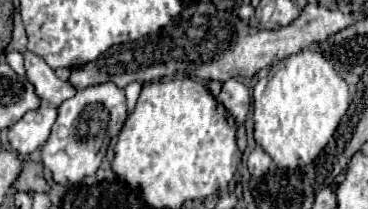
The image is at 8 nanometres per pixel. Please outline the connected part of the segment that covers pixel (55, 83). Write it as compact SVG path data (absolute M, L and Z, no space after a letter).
M24 52L24 66L26 76L34 84L36 94L48 102L48 104L62 104L64 100L72 98L76 94L74 86L70 82L60 80L54 70L34 52Z

